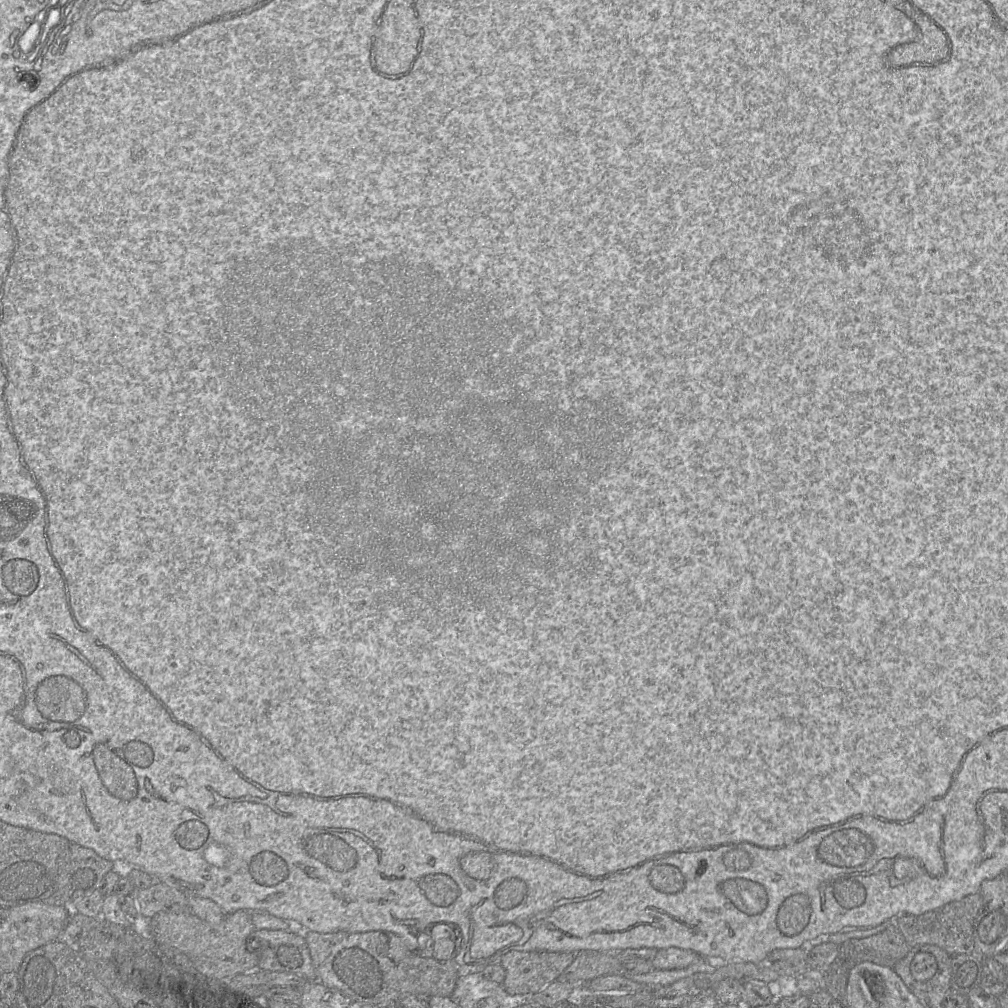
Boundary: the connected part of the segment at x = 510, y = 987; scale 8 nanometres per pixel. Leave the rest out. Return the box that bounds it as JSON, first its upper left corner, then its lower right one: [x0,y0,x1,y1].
[500,951,575,995]

